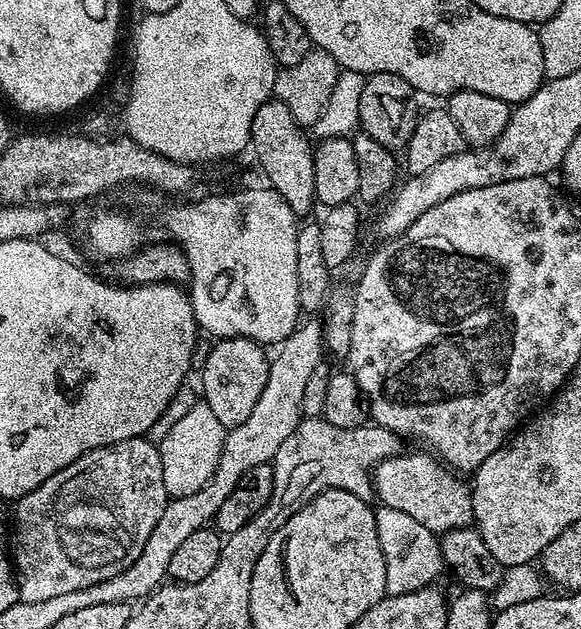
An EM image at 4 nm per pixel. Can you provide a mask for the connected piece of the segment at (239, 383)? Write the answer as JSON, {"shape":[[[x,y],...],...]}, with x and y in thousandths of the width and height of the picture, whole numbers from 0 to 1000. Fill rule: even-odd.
{"shape":[[[384,536],[365,547],[353,568],[353,582],[346,587],[343,625],[349,642],[363,647],[377,672],[384,672],[392,685],[425,672],[446,628],[453,628],[453,615],[460,615],[466,568],[441,542],[423,536]]]}

